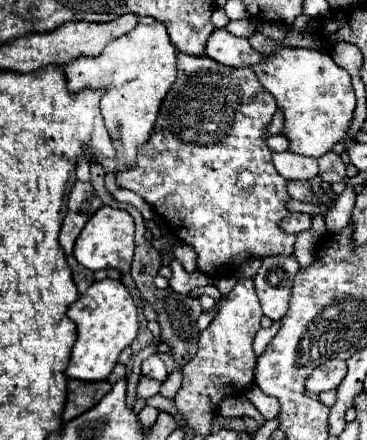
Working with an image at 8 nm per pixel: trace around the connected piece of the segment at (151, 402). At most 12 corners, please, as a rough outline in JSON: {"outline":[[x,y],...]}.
{"outline":[[160,394],[148,398],[146,404],[158,410],[170,410],[178,418],[174,402],[162,398]]}

